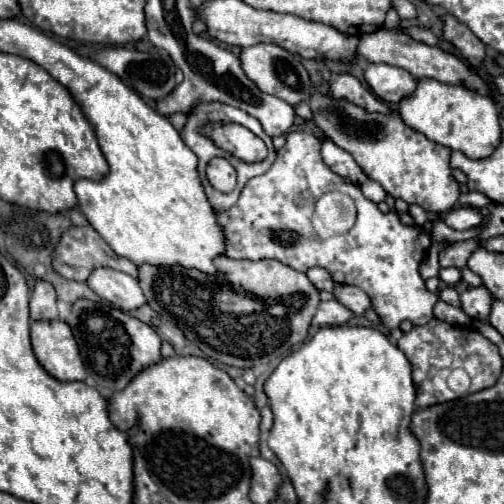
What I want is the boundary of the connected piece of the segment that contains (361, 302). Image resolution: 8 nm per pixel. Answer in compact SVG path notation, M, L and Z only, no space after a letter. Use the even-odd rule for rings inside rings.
M335 284L333 296L335 296L337 302L341 302L345 308L349 308L349 310L351 310L353 314L357 314L357 316L361 316L367 308L371 308L369 296L367 296L361 288L355 288L355 286Z

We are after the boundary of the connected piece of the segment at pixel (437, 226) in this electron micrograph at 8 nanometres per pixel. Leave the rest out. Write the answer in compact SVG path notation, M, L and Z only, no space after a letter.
M439 220L433 226L431 237L433 241L439 244L449 242L457 242L468 240L477 237L482 231L482 228L471 228L465 231L456 231L449 228L443 220Z

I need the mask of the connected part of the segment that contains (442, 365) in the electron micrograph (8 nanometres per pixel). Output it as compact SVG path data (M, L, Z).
M435 318L425 326L413 326L411 332L399 338L397 346L413 366L413 386L417 392L415 402L419 408L427 408L457 398L457 394L447 386L447 378L455 368L463 368L471 376L469 392L491 388L499 380L503 368L503 358L497 346L489 342L479 330L453 326Z

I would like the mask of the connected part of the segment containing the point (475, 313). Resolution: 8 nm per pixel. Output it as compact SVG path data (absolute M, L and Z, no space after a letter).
M479 286L479 288L463 290L463 292L459 294L459 302L461 302L461 310L463 310L469 318L487 322L489 312L491 312L493 296L491 296L491 292L489 292L485 286Z

